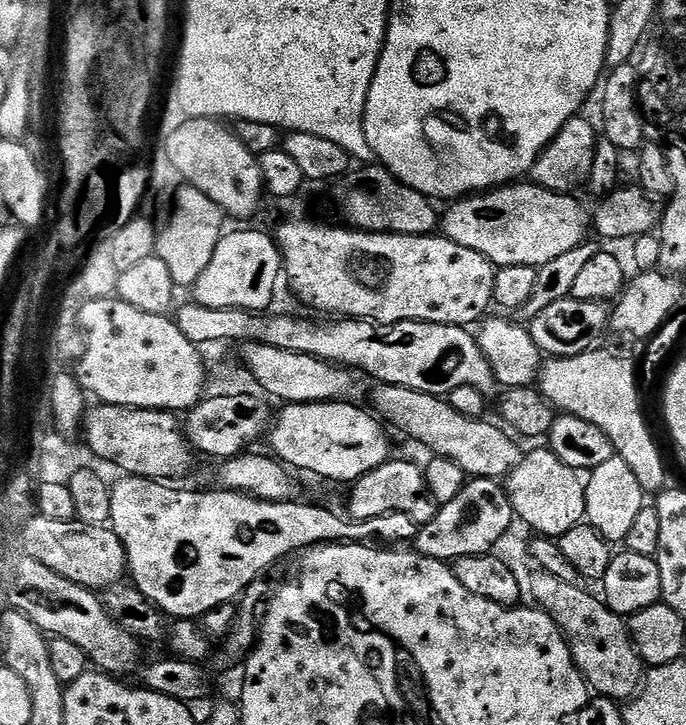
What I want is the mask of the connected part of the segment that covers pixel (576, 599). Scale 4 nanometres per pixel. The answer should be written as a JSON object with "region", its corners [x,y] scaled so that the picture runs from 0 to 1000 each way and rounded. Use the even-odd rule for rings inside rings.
{"region":[[[783,788],[783,794],[776,800],[776,822],[783,834],[808,852],[808,858],[821,869],[822,879],[828,881],[828,890],[834,894],[834,906],[850,930],[859,950],[870,961],[914,968],[931,956],[936,939],[942,931],[940,917],[921,890],[921,876],[915,873],[914,859],[898,846],[891,844],[886,834],[873,822],[854,819],[850,811],[831,808],[831,803],[819,803],[819,797],[808,797],[799,789]]]}

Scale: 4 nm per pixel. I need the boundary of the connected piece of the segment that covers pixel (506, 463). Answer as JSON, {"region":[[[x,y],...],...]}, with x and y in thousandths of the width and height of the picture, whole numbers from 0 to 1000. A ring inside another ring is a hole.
{"region":[[[550,528],[547,534],[542,541],[544,560],[541,559],[547,572],[567,586],[571,583],[598,606],[608,607],[615,617],[625,618],[630,629],[656,632],[656,637],[668,637],[678,658],[729,662],[739,659],[755,643],[761,618],[752,614],[754,603],[736,594],[727,583],[716,585],[711,577],[673,571],[662,566],[662,560],[656,560],[652,550],[628,546],[615,538],[598,538],[592,532],[557,528]]]}

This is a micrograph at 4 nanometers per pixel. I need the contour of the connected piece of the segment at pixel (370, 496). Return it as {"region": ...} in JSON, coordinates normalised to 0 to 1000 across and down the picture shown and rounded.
{"region":[[[567,632],[544,651],[536,651],[526,662],[512,669],[513,680],[507,684],[506,710],[513,717],[538,717],[576,706],[590,706],[603,714],[609,724],[627,720],[637,703],[637,694],[624,683],[624,672],[618,663],[617,644],[609,639],[599,640],[595,634]]]}

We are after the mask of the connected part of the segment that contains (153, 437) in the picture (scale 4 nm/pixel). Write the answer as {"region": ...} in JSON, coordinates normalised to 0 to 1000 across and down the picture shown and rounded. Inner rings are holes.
{"region":[[[141,556],[121,581],[121,611],[146,633],[178,643],[188,657],[257,665],[280,646],[283,619],[255,572],[232,563],[191,563]]]}

